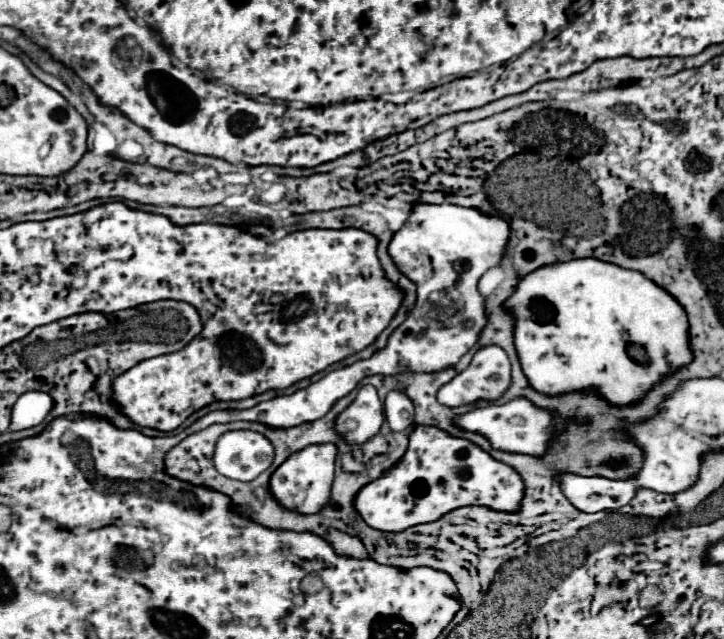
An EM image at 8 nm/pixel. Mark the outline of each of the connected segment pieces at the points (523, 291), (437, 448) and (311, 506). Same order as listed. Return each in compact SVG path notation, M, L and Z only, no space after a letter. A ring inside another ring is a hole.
M597 258L555 262L525 274L519 278L515 292L503 302L503 306L511 316L515 316L513 344L525 376L535 390L549 396L573 390L599 390L611 404L625 406L639 402L663 374L673 372L673 368L679 368L681 364L689 364L689 344L685 344L689 324L683 306L641 272ZM629 344L645 348L649 358L645 366L629 358Z
M415 428L411 432L405 460L385 472L385 476L373 480L367 490L361 490L357 494L355 508L369 526L395 532L421 522L433 522L451 508L469 504L517 512L521 496L521 476L517 476L517 472L513 472L507 464L493 460L479 446L465 438L453 438L439 428Z
M313 444L313 446L297 452L297 456L291 456L271 476L269 486L275 490L273 496L277 496L277 500L281 500L281 504L285 504L285 508L301 508L301 512L317 512L317 508L323 508L329 502L331 484L326 486L326 479L328 479L328 472L331 472L331 482L333 482L331 466L335 462L335 456L337 456L337 446L333 446L333 444Z

